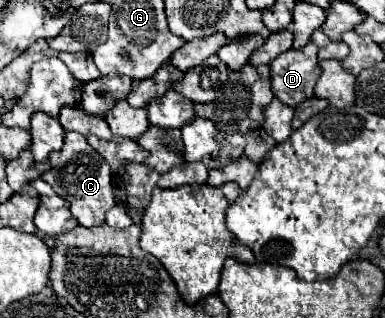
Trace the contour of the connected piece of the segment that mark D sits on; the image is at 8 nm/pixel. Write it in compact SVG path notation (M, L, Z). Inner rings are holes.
M308 42L300 50L288 50L270 62L272 92L286 106L298 106L314 96L314 84L320 76L318 50Z

